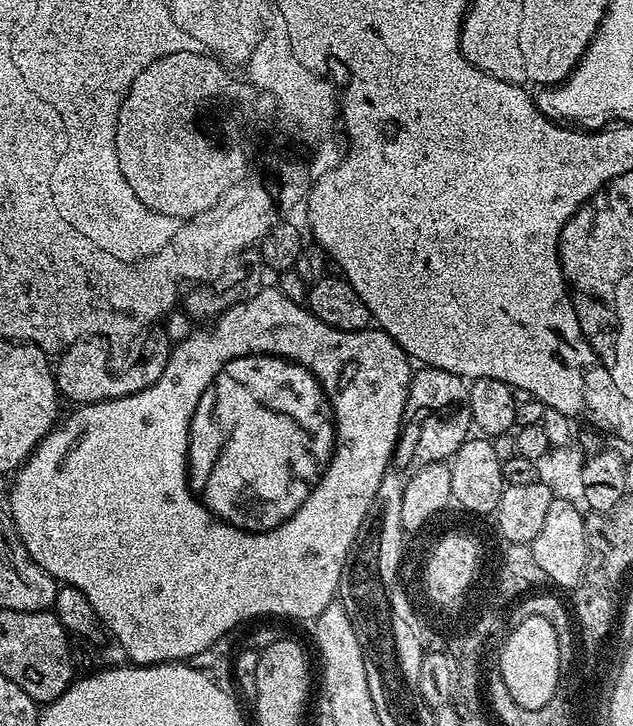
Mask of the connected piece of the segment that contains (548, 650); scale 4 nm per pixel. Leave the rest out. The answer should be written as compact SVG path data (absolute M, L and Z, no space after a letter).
M524 618L521 624L508 636L504 649L500 652L498 671L502 674L502 682L506 682L506 690L510 690L510 698L518 702L518 706L526 706L526 710L538 710L554 697L559 682L559 642L561 633L548 618Z

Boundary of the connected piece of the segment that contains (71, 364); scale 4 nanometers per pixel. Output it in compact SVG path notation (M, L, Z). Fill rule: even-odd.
M152 330L143 337L142 347L139 349L140 361L136 364L136 372L140 375L140 382L132 380L128 372L111 372L108 369L108 352L110 345L104 338L89 338L76 340L59 353L54 364L56 390L65 401L73 400L73 405L97 404L103 400L113 400L128 396L131 392L139 392L141 388L154 386L158 378L162 378L162 370L166 370L166 362L170 362L173 344L168 341L162 330ZM144 344L144 349L143 348Z

